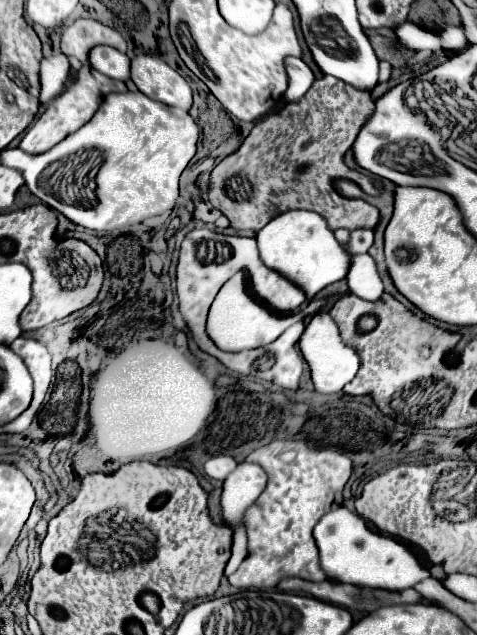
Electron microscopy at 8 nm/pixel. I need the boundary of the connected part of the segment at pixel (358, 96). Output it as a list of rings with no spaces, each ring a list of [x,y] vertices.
[[[323,76],[321,80],[315,80],[313,86],[299,102],[285,104],[281,110],[259,120],[249,132],[249,136],[241,142],[241,146],[229,156],[225,156],[211,170],[209,188],[211,188],[213,206],[221,210],[231,220],[231,228],[237,228],[237,230],[259,232],[273,216],[279,216],[289,208],[305,208],[305,210],[319,212],[327,220],[329,230],[333,232],[337,228],[347,228],[349,232],[357,228],[373,230],[379,222],[379,208],[361,198],[345,198],[335,188],[337,180],[351,180],[351,182],[357,182],[367,196],[381,194],[381,184],[377,182],[377,176],[361,170],[351,170],[345,164],[345,152],[353,146],[361,126],[371,118],[373,110],[375,110],[375,104],[367,90],[357,90],[333,76]]]

